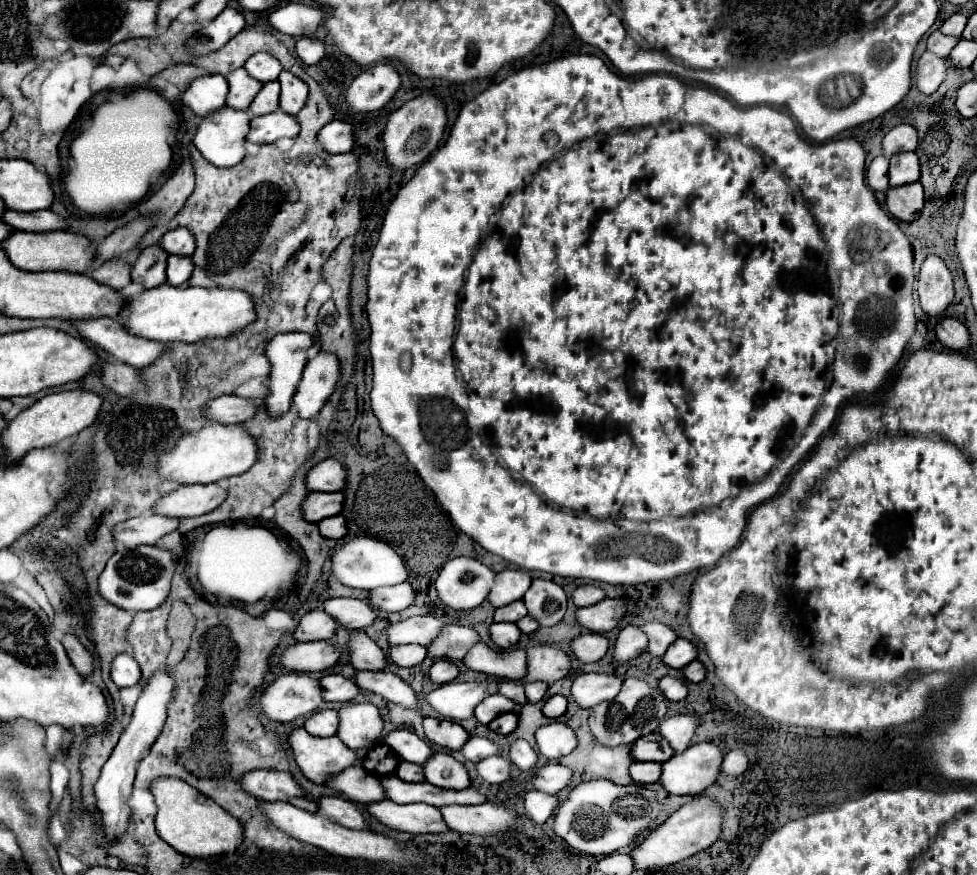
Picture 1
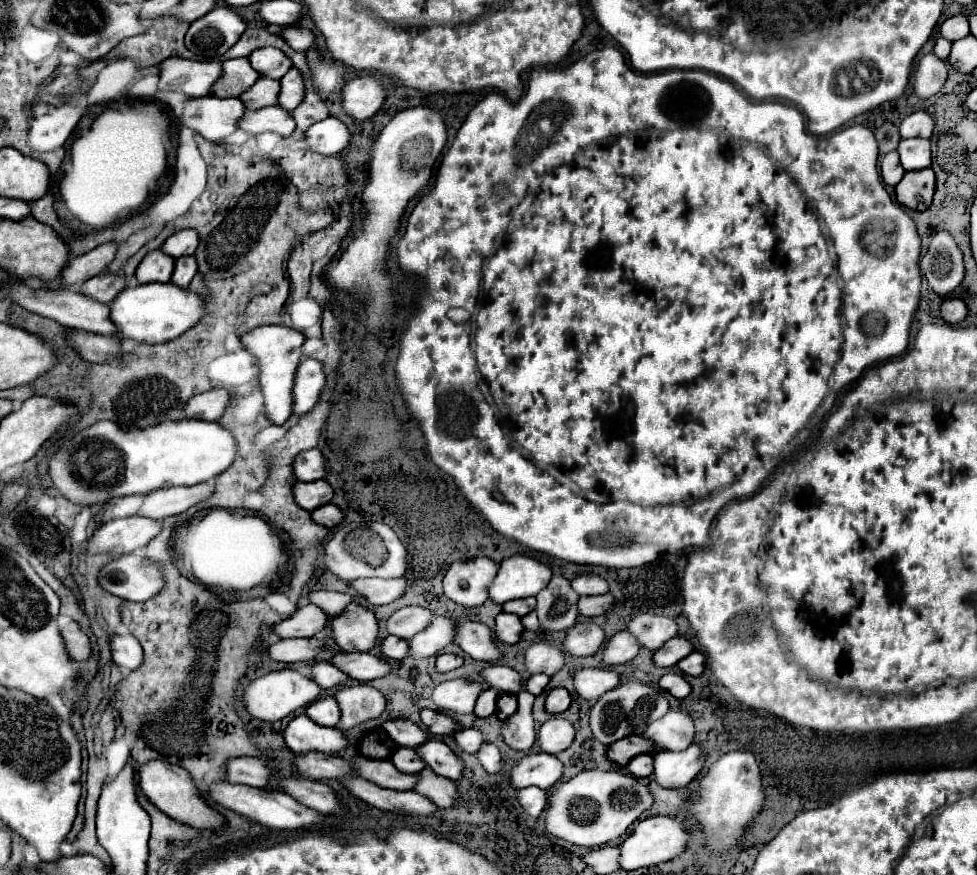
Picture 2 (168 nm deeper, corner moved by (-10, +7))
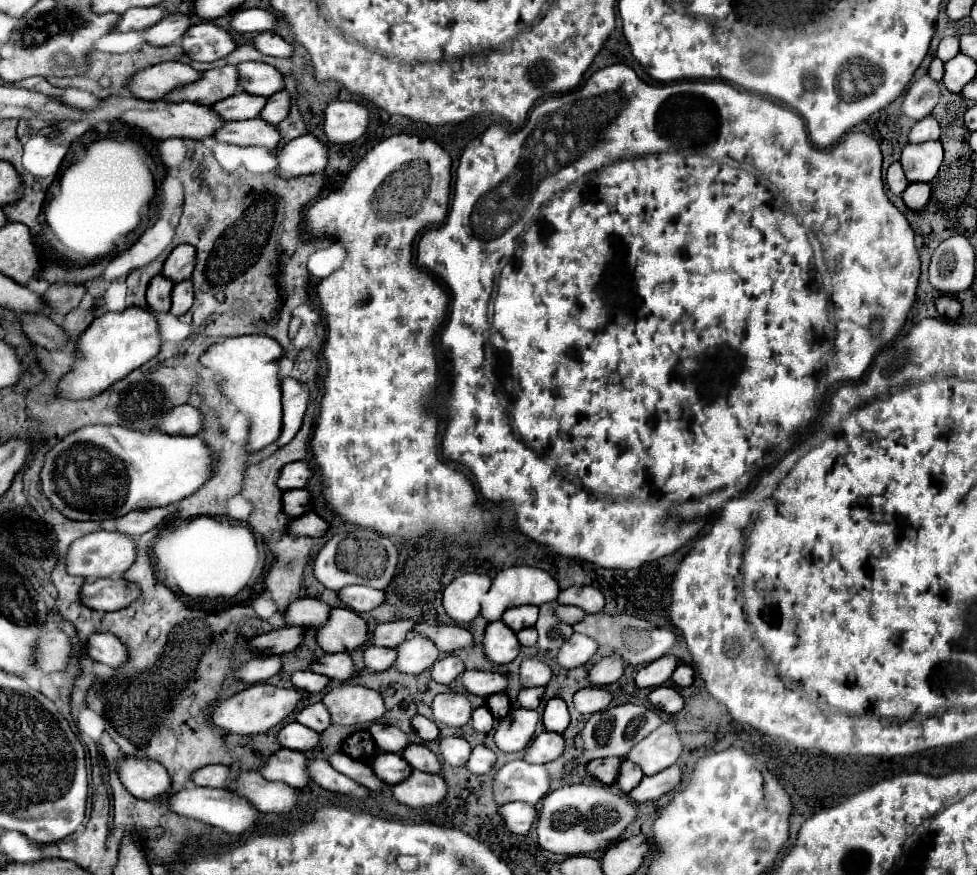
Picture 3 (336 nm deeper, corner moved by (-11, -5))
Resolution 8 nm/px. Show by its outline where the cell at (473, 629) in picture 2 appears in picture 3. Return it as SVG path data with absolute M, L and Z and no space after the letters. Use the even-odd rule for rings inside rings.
M416 624L416 632L432 638L436 646L442 652L456 652L462 648L472 648L474 646L474 636L462 628L462 626L428 626L428 624Z

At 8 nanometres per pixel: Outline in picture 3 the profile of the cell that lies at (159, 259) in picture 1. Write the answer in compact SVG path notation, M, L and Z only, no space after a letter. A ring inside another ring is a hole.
M158 274L152 278L148 290L146 290L146 300L148 306L156 312L168 312L170 310L170 290L172 290L174 282L170 282L170 278Z

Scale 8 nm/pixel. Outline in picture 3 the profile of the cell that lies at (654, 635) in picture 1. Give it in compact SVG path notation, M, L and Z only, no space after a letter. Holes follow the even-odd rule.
M604 612L598 614L588 614L584 618L584 622L578 622L574 626L576 632L588 634L590 638L594 638L600 646L610 646L614 652L620 652L620 656L628 662L628 664L650 664L654 660L658 660L660 656L668 654L668 650L674 646L676 636L674 632L666 630L666 628L658 628L652 626L646 620L640 620L636 616L628 616L628 614L620 614L620 616L608 616Z

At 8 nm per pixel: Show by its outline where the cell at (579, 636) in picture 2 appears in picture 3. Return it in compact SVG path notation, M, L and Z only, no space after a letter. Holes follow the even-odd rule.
M574 632L572 638L564 642L564 646L560 648L556 662L568 670L578 668L578 666L584 666L596 654L596 650L598 650L598 644L590 636Z

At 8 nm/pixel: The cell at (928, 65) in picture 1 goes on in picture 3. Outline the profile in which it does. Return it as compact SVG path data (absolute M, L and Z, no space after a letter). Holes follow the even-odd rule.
M928 74L922 76L920 80L912 82L910 88L906 90L904 102L902 102L902 112L914 120L922 120L938 104L940 92L942 92L940 82L934 82Z

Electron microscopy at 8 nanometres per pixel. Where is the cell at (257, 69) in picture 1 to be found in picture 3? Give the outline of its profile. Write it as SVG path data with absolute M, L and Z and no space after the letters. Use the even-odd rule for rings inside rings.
M242 62L238 66L240 70L240 80L242 80L242 90L248 94L258 94L258 96L272 96L280 90L284 90L284 78L282 74L264 62Z

